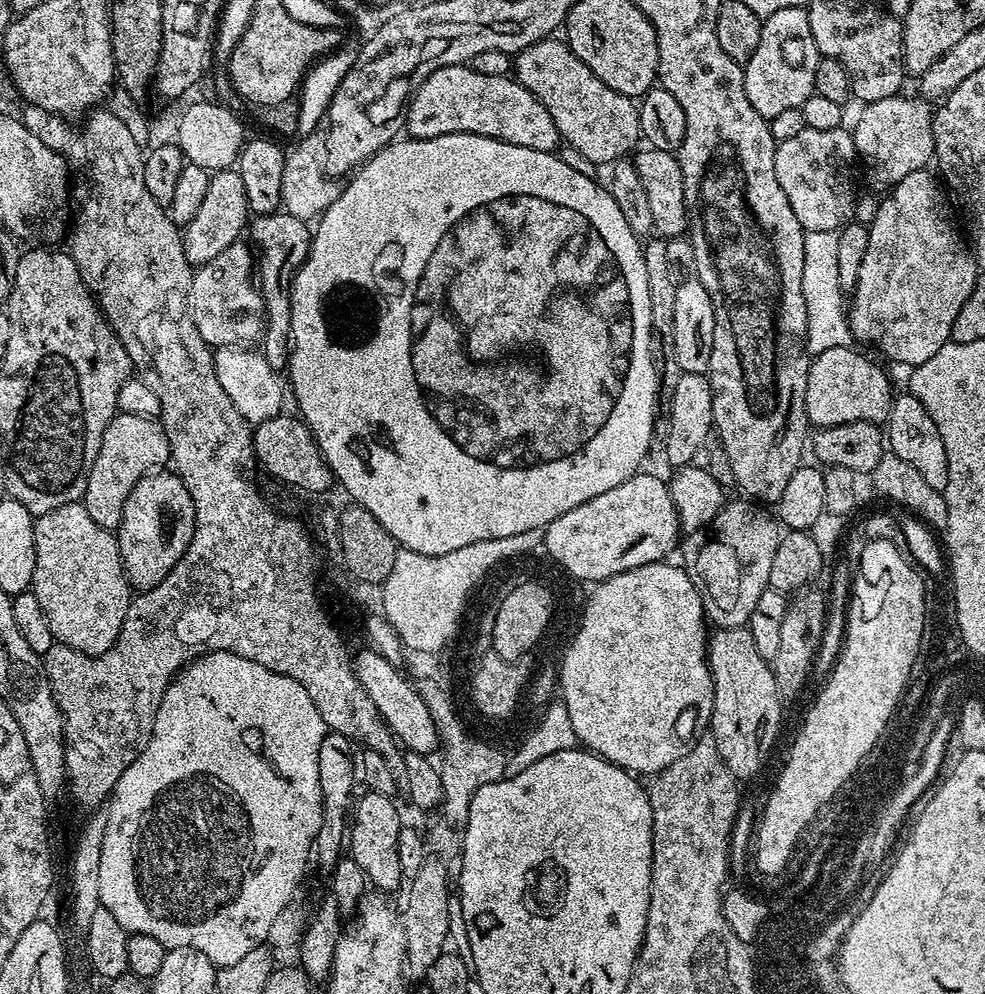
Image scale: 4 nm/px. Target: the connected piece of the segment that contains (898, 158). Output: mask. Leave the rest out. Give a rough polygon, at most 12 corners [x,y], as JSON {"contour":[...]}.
{"contour":[[897,94],[861,107],[857,157],[880,184],[925,171],[934,108]]}

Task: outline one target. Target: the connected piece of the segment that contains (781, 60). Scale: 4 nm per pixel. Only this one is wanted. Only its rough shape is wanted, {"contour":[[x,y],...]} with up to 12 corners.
{"contour":[[804,8],[770,14],[743,65],[767,121],[814,95],[821,60]]}

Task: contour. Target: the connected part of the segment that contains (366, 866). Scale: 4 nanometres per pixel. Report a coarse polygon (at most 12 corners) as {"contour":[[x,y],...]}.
{"contour":[[391,796],[355,801],[346,844],[367,883],[392,894],[402,883]]}

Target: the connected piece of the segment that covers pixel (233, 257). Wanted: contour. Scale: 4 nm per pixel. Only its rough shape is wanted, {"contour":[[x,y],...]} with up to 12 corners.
{"contour":[[253,249],[199,265],[188,315],[213,349],[264,338]]}

